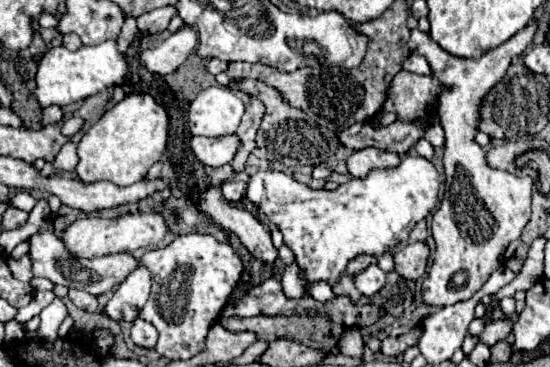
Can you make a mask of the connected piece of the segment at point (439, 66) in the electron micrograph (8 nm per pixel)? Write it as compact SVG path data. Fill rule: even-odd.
M533 26L523 28L501 46L485 52L481 58L459 58L445 52L429 34L411 30L409 50L427 58L433 76L445 86L439 96L441 126L445 130L445 176L447 192L439 210L433 214L431 232L437 244L429 276L423 282L423 302L427 306L449 306L469 300L487 278L501 266L507 246L519 238L531 216L531 178L517 178L505 170L495 170L487 164L485 152L473 142L477 126L477 108L481 98L501 82L511 60L525 52L533 38Z

